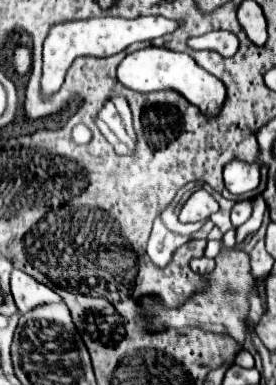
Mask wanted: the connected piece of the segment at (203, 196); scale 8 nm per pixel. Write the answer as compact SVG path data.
M199 189L183 205L183 209L179 213L179 221L181 223L203 221L203 219L209 219L217 209L219 209L219 203L213 199L213 195L207 193L205 189Z

